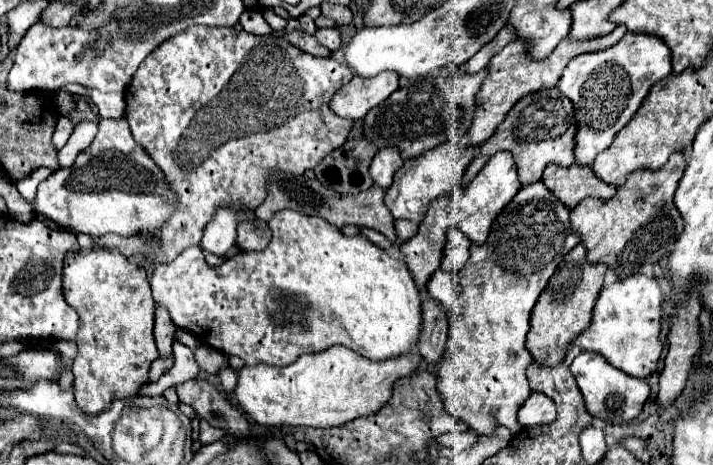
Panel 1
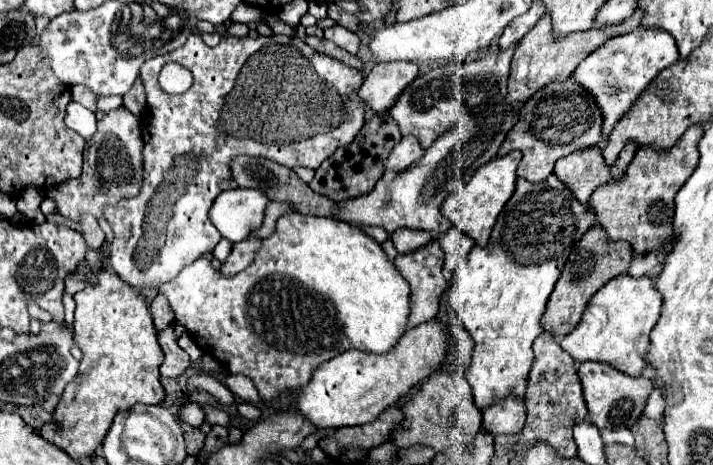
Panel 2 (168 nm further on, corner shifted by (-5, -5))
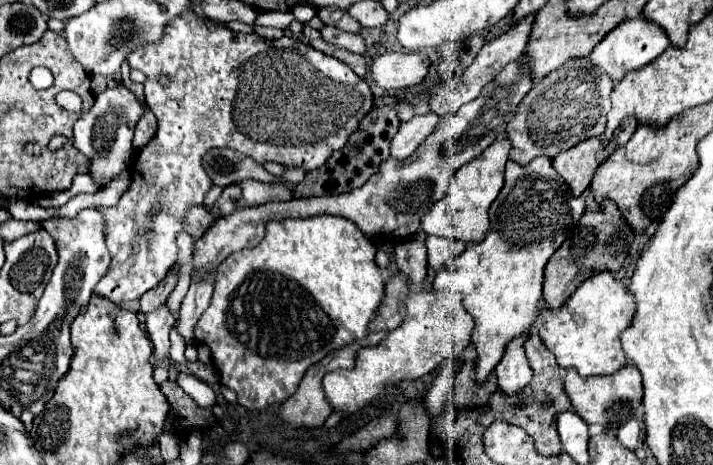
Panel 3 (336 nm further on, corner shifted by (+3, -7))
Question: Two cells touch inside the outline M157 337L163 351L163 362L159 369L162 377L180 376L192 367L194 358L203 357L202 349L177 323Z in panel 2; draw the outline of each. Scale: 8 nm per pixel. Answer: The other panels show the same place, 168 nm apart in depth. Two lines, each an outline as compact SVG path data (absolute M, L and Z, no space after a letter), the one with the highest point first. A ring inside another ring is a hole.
M175 323L171 329L157 335L163 351L163 362L159 369L162 377L180 376L192 367L194 358L188 356L177 344L178 336L181 336L183 332L185 332L185 328Z
M185 331L181 336L178 336L177 344L186 352L186 354L188 354L188 356L191 356L192 358L203 357L202 349L198 347L188 332Z

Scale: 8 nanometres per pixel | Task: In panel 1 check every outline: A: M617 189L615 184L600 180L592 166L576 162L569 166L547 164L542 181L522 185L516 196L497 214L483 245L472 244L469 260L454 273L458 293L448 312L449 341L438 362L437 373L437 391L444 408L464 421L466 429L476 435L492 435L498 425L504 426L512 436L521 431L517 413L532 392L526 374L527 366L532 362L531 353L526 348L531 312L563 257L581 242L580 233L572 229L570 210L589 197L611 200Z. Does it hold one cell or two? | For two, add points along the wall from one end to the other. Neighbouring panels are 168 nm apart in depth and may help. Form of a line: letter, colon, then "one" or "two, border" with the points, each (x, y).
A: two, border (542, 179), (542, 182), (570, 209)

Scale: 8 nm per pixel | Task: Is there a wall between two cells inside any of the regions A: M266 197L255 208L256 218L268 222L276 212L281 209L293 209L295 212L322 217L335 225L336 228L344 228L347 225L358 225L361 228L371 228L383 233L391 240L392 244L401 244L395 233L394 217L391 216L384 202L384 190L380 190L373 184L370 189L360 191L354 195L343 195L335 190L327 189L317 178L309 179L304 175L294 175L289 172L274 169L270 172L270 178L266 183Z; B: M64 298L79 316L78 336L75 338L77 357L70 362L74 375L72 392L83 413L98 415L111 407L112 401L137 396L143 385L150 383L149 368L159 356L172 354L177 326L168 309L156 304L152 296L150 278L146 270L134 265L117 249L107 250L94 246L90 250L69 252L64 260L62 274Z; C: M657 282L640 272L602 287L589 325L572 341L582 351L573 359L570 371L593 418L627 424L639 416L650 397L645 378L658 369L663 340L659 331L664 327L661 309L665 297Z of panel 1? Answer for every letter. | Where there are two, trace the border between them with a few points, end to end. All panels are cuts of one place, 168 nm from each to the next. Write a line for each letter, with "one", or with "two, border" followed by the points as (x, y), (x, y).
A: one
B: two, border (156, 304), (153, 312), (152, 335), (157, 352), (160, 355)
C: two, border (582, 350), (598, 352), (607, 361), (624, 372), (644, 378)

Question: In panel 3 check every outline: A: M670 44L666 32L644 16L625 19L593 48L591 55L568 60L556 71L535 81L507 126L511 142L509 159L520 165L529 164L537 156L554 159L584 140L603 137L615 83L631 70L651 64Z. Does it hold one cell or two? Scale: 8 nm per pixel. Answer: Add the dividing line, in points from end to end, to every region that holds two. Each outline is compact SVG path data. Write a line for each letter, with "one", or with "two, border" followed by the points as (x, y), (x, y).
A: two, border (587, 56), (601, 70), (615, 82)

